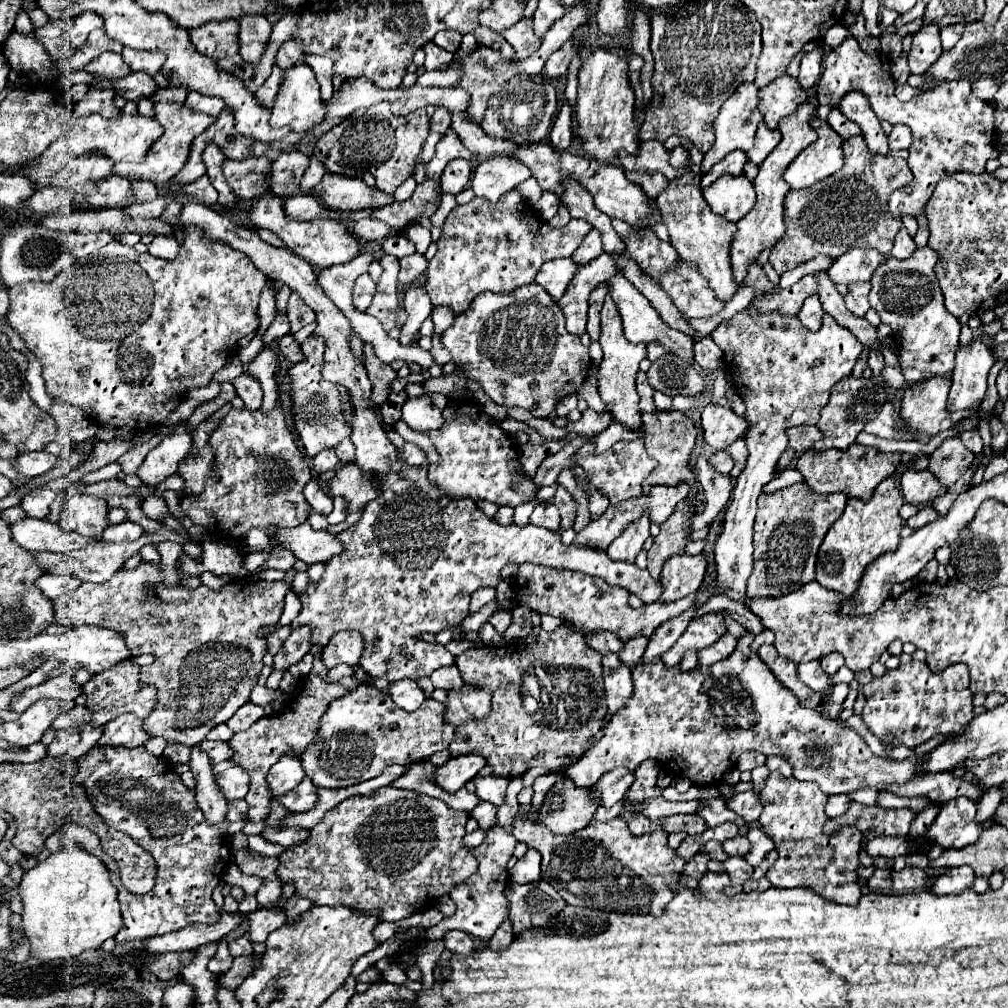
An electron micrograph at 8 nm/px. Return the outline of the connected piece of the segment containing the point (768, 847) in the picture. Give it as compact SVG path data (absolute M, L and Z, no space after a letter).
M750 829L746 833L746 837L750 841L750 851L744 855L744 859L752 867L756 867L756 865L760 865L760 861L764 859L764 855L774 849L774 843L772 843L772 839L762 829Z

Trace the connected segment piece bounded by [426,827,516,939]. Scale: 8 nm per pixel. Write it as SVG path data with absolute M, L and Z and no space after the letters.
M502 827L488 829L482 845L478 845L474 849L474 855L480 863L478 871L472 877L468 877L466 883L462 883L460 887L450 891L450 899L456 903L456 913L452 917L440 921L432 929L428 929L426 931L428 939L440 939L444 935L444 931L450 931L450 929L458 929L458 931L464 931L464 933L480 937L480 939L490 939L494 935L498 925L508 919L508 901L504 897L504 889L508 883L506 863L512 857L514 847L516 847L516 839L510 833L506 833Z

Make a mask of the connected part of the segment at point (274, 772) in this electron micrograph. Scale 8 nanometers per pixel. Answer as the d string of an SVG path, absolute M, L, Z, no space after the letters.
M284 755L278 763L274 763L268 771L268 787L272 791L272 795L278 799L282 795L286 795L288 791L292 791L304 777L304 769L300 759Z

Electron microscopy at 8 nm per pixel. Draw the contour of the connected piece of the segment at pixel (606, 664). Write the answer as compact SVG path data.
M608 653L602 659L602 667L608 711L614 715L626 705L626 699L632 695L632 671L614 653Z

